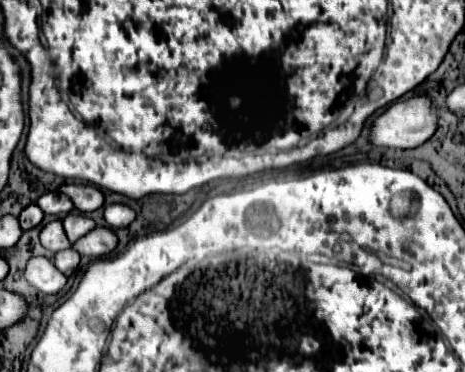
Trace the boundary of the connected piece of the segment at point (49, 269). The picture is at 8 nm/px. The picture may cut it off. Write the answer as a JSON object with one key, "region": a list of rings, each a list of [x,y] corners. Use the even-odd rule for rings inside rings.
{"region":[[[31,257],[27,261],[23,277],[27,279],[27,283],[33,289],[37,289],[45,295],[59,293],[67,283],[67,277],[59,269],[55,269],[53,261],[47,257]]]}

